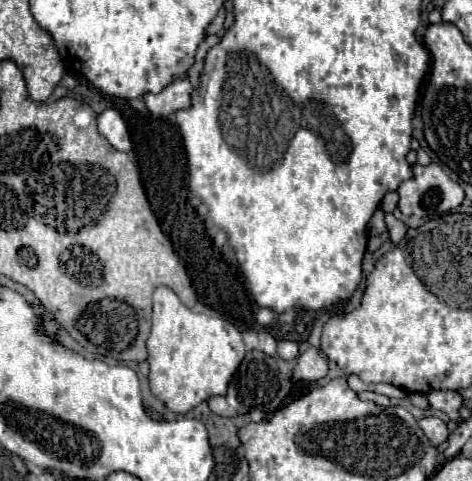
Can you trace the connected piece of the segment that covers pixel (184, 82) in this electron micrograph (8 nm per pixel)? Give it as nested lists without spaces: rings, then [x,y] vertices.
[[[177,79],[171,85],[167,85],[161,93],[157,93],[157,95],[147,93],[143,99],[145,99],[147,109],[153,115],[167,117],[169,113],[187,109],[191,105],[191,91],[193,91],[193,87],[191,87],[189,79]]]

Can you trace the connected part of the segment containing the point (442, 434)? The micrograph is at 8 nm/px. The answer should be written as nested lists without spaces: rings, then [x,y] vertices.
[[[425,417],[425,419],[421,419],[419,427],[425,433],[425,437],[431,441],[431,445],[441,445],[449,437],[447,425],[441,419],[437,419],[437,417]]]

